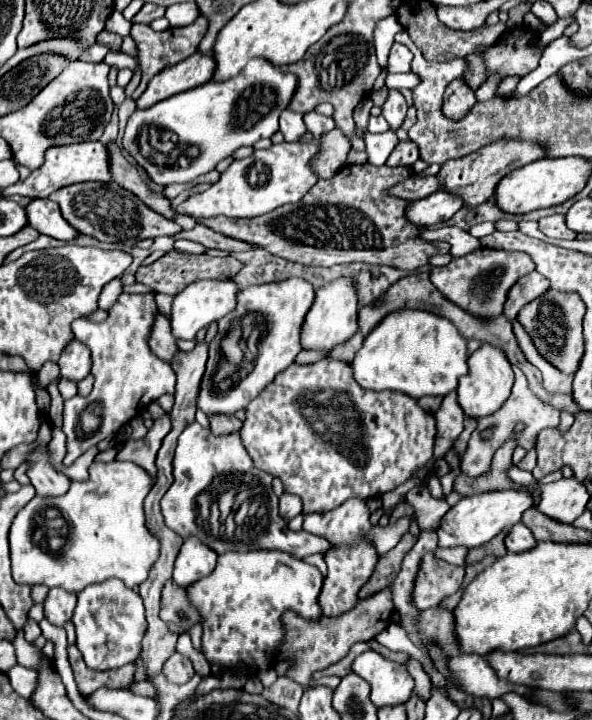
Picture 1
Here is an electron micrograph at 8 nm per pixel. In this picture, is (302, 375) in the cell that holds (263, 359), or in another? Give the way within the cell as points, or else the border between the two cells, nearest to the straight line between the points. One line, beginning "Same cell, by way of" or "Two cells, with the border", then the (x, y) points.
Two cells, with the border (245, 409), (280, 372), (283, 372), (295, 363)

